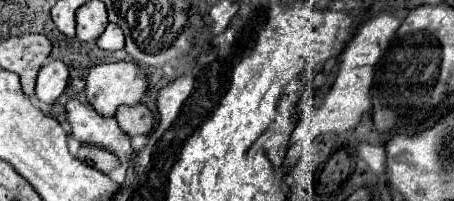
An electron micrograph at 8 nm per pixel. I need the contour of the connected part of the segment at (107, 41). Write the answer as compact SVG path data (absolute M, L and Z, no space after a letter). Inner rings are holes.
M108 24L106 30L102 32L102 36L96 40L96 44L102 48L102 50L122 50L124 48L124 34L120 30L120 26L116 24Z

